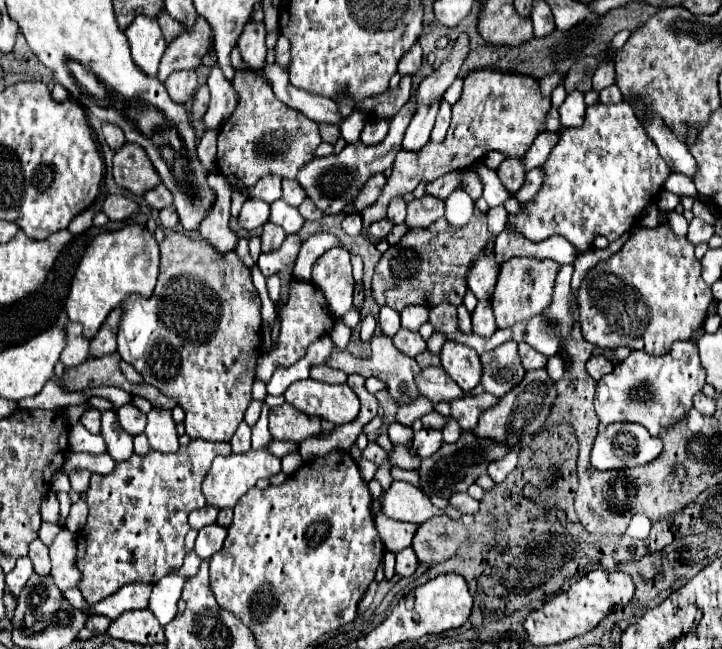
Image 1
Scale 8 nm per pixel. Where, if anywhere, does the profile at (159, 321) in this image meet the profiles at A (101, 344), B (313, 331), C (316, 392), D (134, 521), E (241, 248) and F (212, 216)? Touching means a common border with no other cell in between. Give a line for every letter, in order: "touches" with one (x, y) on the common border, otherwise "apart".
A: touches (118, 328)
B: touches (255, 365)
C: apart
D: touches (210, 441)
E: touches (241, 260)
F: touches (212, 244)

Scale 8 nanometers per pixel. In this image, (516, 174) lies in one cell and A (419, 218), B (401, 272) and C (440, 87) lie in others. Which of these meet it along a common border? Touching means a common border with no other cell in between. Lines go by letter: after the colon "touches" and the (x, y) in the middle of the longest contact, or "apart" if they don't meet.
A: apart
B: apart
C: apart

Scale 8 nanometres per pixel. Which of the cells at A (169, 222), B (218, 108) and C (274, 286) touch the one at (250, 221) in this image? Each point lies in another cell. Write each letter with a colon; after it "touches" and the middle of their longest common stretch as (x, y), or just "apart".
A: apart
B: apart
C: apart

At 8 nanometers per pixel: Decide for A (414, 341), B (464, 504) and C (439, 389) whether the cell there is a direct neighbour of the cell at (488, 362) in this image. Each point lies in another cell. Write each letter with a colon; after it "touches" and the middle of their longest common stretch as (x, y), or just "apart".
A: apart
B: apart
C: apart

